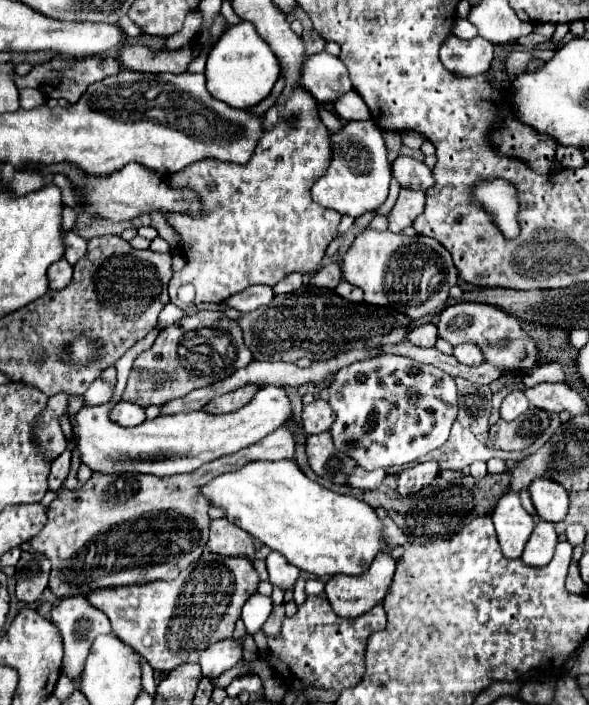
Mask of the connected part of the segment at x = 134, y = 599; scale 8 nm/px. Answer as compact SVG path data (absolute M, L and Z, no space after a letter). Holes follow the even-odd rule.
M203 554L171 582L157 580L149 584L101 588L87 594L87 600L107 614L113 624L113 634L135 648L153 670L171 672L185 662L197 662L197 654L211 644L231 638L241 608L253 594L257 594L257 586L259 574L251 562ZM179 606L181 616L175 618L175 638L167 638L169 622Z

